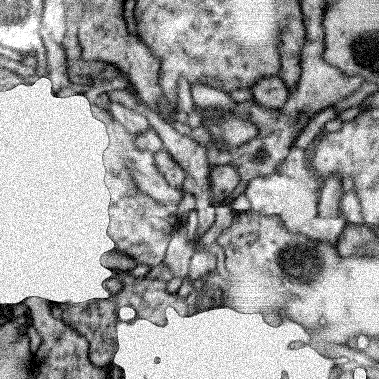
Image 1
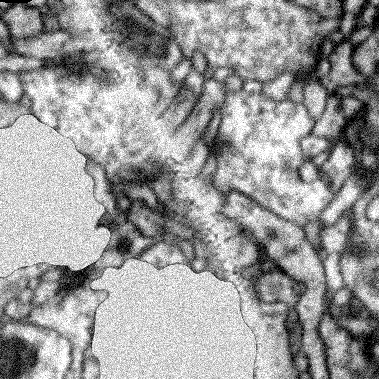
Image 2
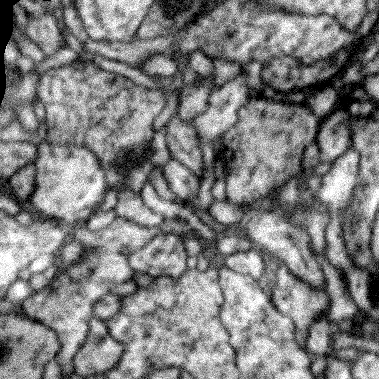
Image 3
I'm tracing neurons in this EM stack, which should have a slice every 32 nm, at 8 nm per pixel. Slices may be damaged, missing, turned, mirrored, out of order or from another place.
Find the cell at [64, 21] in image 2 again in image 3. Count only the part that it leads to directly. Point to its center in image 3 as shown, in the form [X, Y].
[72, 18]

